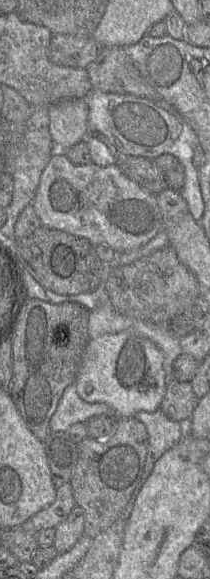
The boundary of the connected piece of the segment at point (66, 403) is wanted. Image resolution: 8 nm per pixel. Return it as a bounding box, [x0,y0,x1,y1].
[49,383,115,432]

